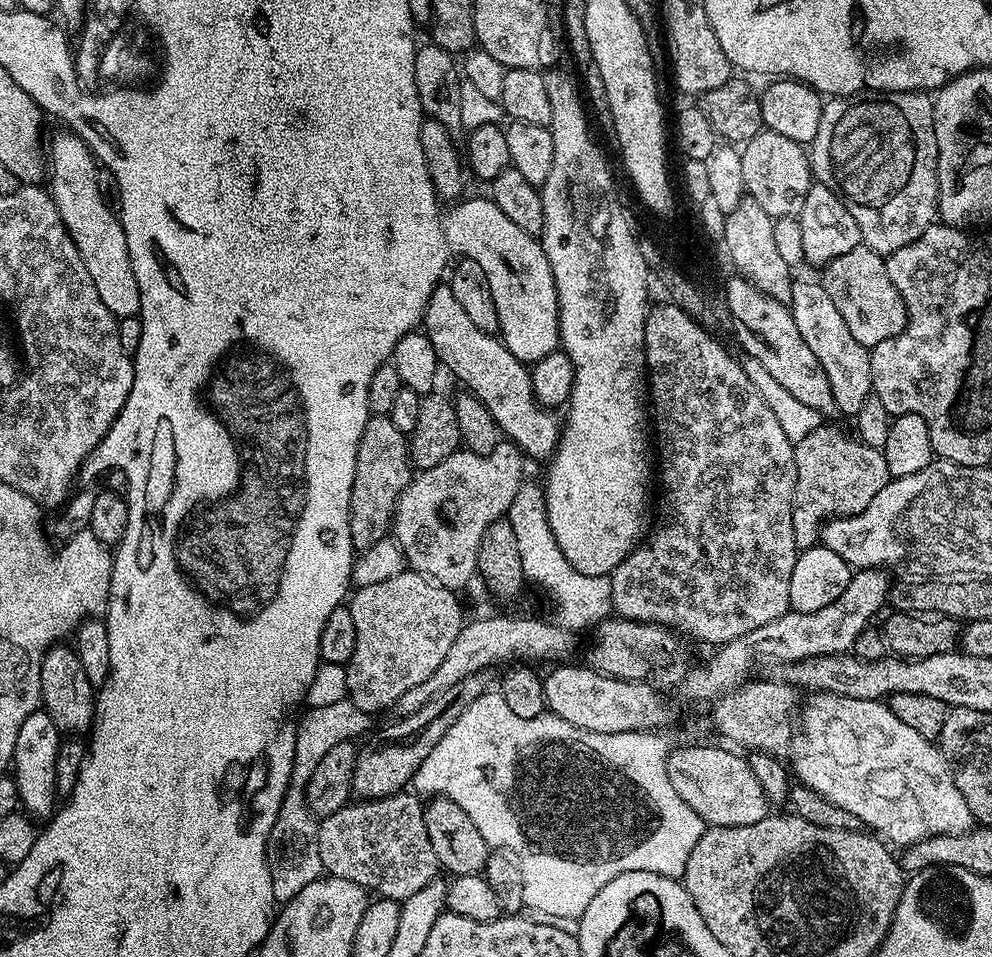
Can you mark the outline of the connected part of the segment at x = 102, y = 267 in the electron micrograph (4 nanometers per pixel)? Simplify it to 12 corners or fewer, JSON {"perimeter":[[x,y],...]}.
{"perimeter":[[63,130],[47,149],[52,201],[102,306],[140,311],[119,215],[97,161]]}

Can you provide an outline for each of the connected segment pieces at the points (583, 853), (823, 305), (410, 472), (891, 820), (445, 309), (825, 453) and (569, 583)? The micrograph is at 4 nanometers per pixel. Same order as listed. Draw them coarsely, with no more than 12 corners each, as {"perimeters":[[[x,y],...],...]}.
{"perimeters":[[[489,690],[412,775],[576,922],[683,877],[706,825],[656,730],[518,718]],[[797,279],[798,334],[826,372],[836,412],[873,395],[871,351],[823,283]],[[369,415],[350,494],[353,549],[389,535],[410,440]],[[811,693],[790,768],[892,846],[974,826],[884,700]],[[437,284],[422,332],[525,457],[547,461],[557,413],[529,365]],[[821,426],[794,445],[797,549],[866,510],[883,451]],[[521,484],[506,518],[524,575],[548,591],[555,623],[613,615],[611,579],[574,570],[548,525],[546,492]]]}

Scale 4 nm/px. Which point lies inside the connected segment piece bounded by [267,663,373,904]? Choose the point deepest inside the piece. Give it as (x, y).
(294, 840)

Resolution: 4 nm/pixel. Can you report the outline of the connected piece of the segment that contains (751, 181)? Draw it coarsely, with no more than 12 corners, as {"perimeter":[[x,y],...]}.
{"perimeter":[[762,130],[743,141],[744,191],[799,217],[811,190],[805,145]]}

